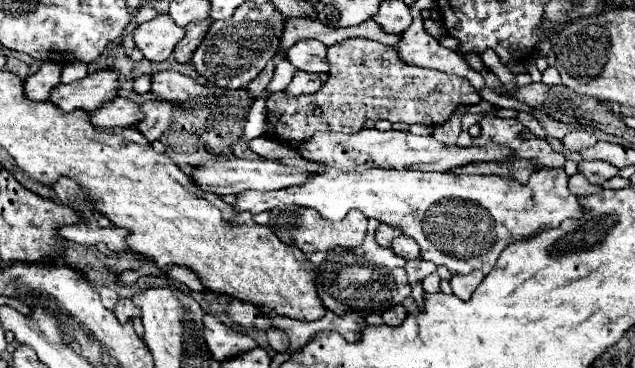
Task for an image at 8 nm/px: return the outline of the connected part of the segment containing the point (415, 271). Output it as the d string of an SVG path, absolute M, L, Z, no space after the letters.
M416 259L416 261L408 261L406 263L406 273L408 273L408 281L412 287L412 299L416 301L416 305L420 309L424 309L424 289L422 289L422 279L430 273L434 273L436 267L432 267L432 263L424 263L424 259Z

